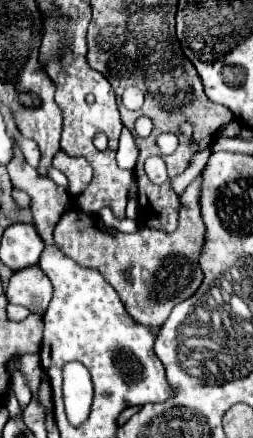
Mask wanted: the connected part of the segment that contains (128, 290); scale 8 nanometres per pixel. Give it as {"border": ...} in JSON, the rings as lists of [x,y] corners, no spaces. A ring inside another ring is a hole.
{"border":[[[199,150],[191,156],[191,164],[187,166],[187,170],[175,178],[175,192],[179,192],[179,196],[185,192],[181,196],[179,226],[175,232],[159,232],[153,228],[139,228],[133,234],[123,234],[119,230],[113,232],[95,214],[91,216],[77,208],[69,208],[63,214],[63,222],[59,222],[59,236],[55,236],[55,244],[61,248],[61,252],[67,258],[77,260],[77,264],[83,268],[99,270],[99,274],[119,294],[125,310],[143,326],[151,326],[157,330],[163,320],[167,320],[173,306],[193,296],[203,280],[203,272],[197,264],[197,258],[203,248],[205,230],[199,214],[199,178],[195,180],[195,176],[201,174],[203,166],[205,150]],[[69,222],[73,224],[73,228],[67,228]],[[67,230],[71,230],[71,234],[67,234]]]}

